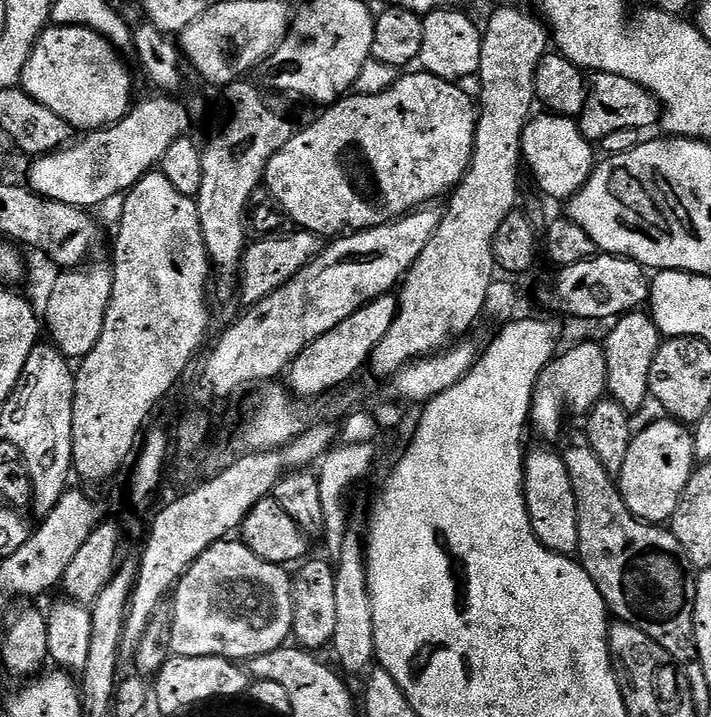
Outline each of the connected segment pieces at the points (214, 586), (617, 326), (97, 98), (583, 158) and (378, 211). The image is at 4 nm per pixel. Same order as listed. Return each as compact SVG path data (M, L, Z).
M239 539L220 540L210 546L210 550L203 552L187 574L176 583L170 597L170 611L170 646L173 656L224 656L233 662L247 662L258 654L270 654L289 643L294 622L292 576L287 567L258 558L258 554L254 554Z
M644 310L628 312L625 316L616 317L609 328L612 329L609 330L608 337L603 337L602 340L608 371L607 395L625 412L636 414L644 403L649 403L650 366L654 366L654 358L660 349L662 337L651 315Z
M49 26L41 32L32 47L30 58L24 67L22 87L30 98L42 102L58 118L66 118L73 129L95 130L106 128L127 116L133 107L132 72L124 65L121 49L115 48L102 34L89 28L73 28L71 26Z
M555 114L543 115L533 115L524 128L520 151L522 164L527 171L528 168L532 171L537 186L546 195L567 202L574 194L578 194L578 190L582 190L582 186L586 186L593 168L598 163L598 156L594 151L593 141L584 139L575 119Z
M412 70L407 74L401 75L393 82L389 88L382 90L382 94L370 94L362 96L359 94L348 94L336 101L335 104L325 107L324 112L309 128L301 127L270 158L270 162L264 171L263 183L268 184L271 199L280 205L283 215L293 220L297 229L306 232L315 232L321 238L332 238L337 234L347 233L349 230L363 230L365 228L377 228L383 224L389 224L391 220L399 220L401 216L407 216L410 212L415 212L418 208L431 205L436 202L439 196L447 197L464 179L468 172L468 167L472 161L472 151L474 150L474 138L476 137L476 117L478 115L478 104L475 99L472 100L463 92L459 83L443 80L434 74L423 70Z

